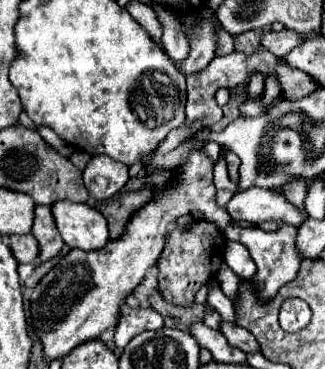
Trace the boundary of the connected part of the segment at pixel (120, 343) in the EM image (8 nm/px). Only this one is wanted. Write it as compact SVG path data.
M121 306L117 330L115 330L115 346L117 352L123 350L123 346L135 336L141 334L143 330L159 330L163 326L163 318L153 310L153 308L129 308Z

